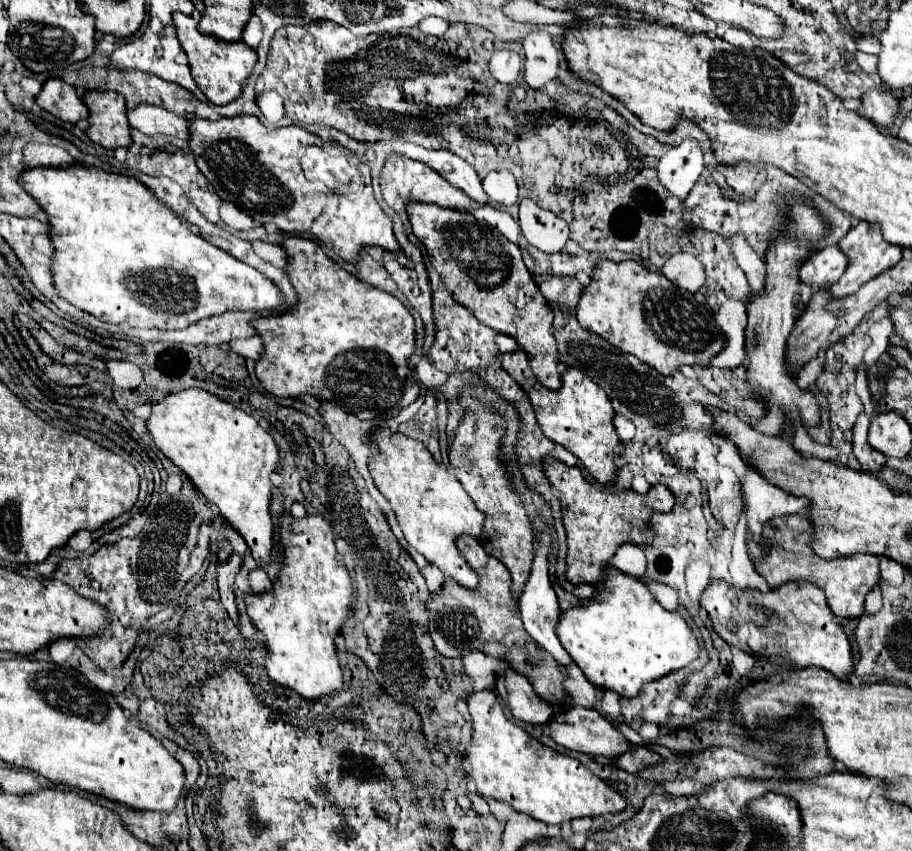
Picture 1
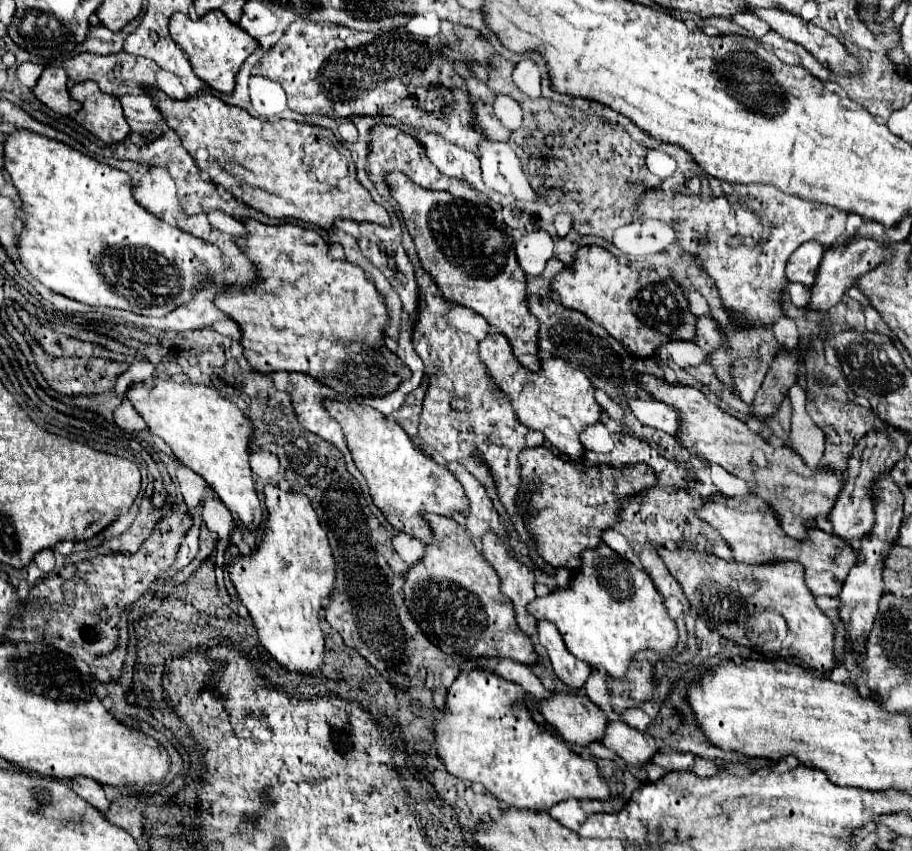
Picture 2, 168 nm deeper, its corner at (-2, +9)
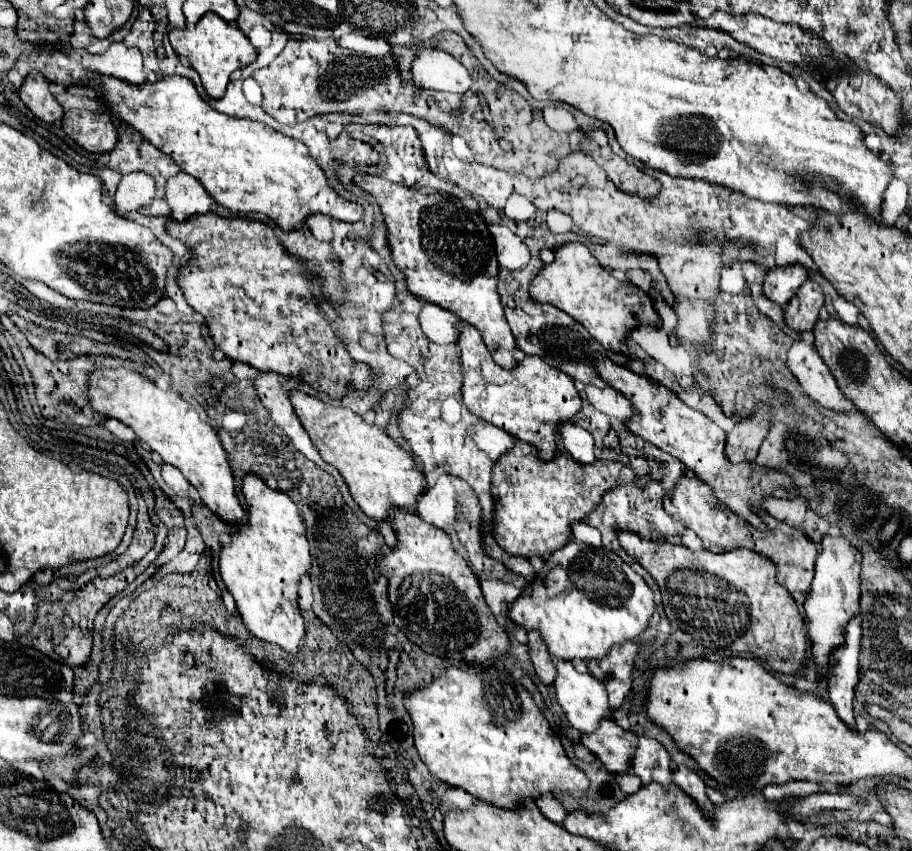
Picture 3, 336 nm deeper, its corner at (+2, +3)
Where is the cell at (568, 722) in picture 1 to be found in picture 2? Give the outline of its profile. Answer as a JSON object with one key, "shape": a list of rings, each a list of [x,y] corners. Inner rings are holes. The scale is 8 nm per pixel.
{"shape":[[[611,722],[601,744],[619,754],[629,766],[645,766],[655,752],[661,750],[661,742],[657,738],[623,722]]]}

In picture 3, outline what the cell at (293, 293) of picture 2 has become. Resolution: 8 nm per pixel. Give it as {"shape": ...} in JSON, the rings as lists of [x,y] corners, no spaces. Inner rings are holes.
{"shape":[[[207,212],[195,214],[187,222],[171,220],[167,230],[195,252],[189,266],[179,272],[179,286],[193,310],[205,316],[215,346],[221,348],[229,360],[245,362],[259,372],[277,372],[301,380],[329,394],[333,400],[371,388],[377,374],[369,364],[349,358],[345,344],[335,336],[331,322],[321,312],[321,302],[327,302],[327,292],[319,274],[309,270],[305,260],[291,256],[271,226],[257,220],[229,220]]]}

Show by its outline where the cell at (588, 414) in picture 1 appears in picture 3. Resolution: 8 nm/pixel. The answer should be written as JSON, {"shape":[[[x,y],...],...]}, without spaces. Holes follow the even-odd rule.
{"shape":[[[463,324],[459,336],[461,366],[463,366],[463,402],[465,406],[485,422],[503,428],[515,438],[533,444],[543,460],[553,460],[557,450],[555,432],[563,422],[571,422],[581,412],[581,396],[573,384],[573,378],[563,370],[557,370],[539,356],[527,356],[513,370],[503,370],[491,358],[481,334],[471,324]]]}

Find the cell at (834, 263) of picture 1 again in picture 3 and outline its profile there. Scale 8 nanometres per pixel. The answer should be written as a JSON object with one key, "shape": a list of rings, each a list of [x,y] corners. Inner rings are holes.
{"shape":[[[801,264],[777,266],[767,272],[763,292],[767,298],[777,302],[779,306],[787,306],[791,296],[799,290],[799,286],[807,280],[807,268]]]}

